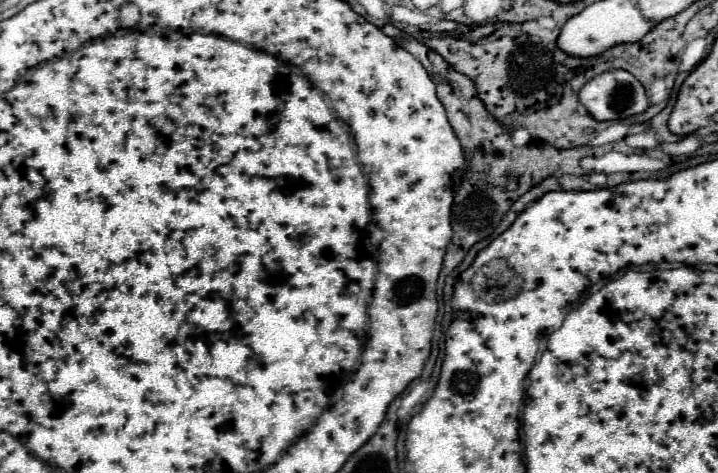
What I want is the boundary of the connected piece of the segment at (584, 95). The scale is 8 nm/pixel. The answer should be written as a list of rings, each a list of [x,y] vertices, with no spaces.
[[[608,70],[604,74],[594,76],[580,90],[580,102],[596,120],[624,120],[624,118],[644,112],[650,104],[644,86],[626,70]]]

